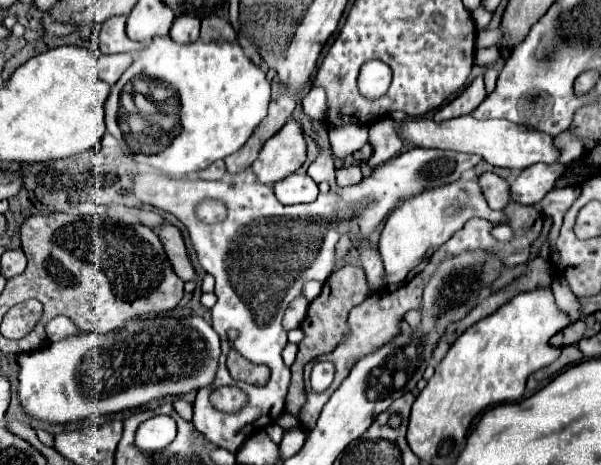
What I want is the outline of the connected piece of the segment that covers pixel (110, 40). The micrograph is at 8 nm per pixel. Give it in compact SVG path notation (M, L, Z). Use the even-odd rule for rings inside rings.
M112 17L102 25L100 31L100 51L102 53L132 53L140 51L142 43L128 39L126 35L126 17Z

